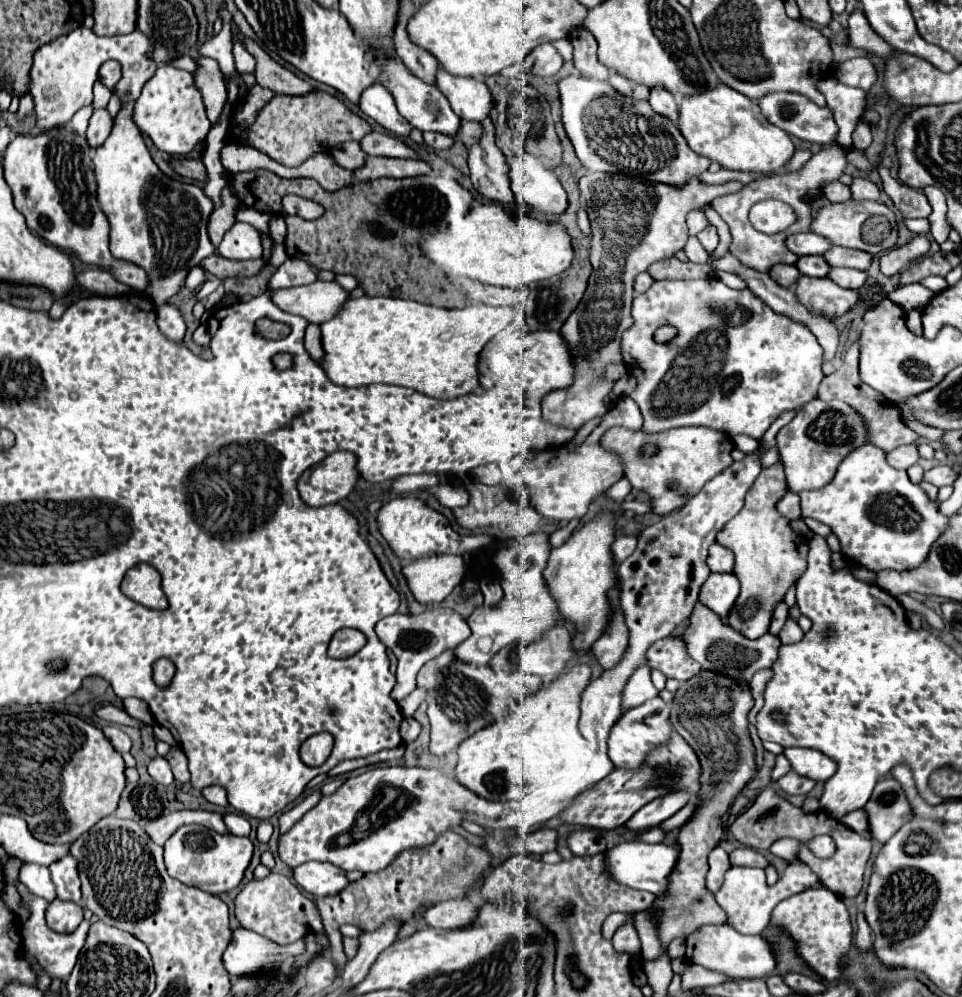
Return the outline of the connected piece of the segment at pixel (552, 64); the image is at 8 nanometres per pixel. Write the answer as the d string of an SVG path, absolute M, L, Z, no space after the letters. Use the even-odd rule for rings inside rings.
M539 44L523 60L523 70L537 76L553 76L559 72L561 66L563 66L563 58L551 44Z

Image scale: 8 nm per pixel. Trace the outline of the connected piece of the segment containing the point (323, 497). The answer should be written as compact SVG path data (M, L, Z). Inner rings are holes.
M333 452L309 470L305 482L303 476L299 478L297 490L307 506L327 506L343 500L353 490L355 482L355 456L351 452ZM317 488L325 494L317 494Z

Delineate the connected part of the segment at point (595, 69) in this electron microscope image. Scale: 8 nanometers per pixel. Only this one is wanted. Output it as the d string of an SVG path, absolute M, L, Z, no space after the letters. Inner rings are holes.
M579 26L569 34L569 38L573 44L575 68L589 78L605 80L609 76L609 70L603 64L599 64L599 60L597 60L597 40L593 38L593 34L587 32L587 28Z

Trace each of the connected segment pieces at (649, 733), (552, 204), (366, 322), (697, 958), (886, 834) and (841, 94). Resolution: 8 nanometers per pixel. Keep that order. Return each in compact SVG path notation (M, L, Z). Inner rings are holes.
M657 696L653 700L647 700L645 704L625 712L615 726L611 728L609 736L609 760L613 762L615 768L625 768L625 770L635 770L645 766L645 756L653 752L655 746L665 746L671 740L671 724L669 724L669 706Z
M513 158L509 162L511 166L511 188L515 194L519 194L525 204L531 208L533 214L563 214L567 210L567 192L561 186L555 172L545 168L537 158Z
M357 298L347 300L341 310L321 324L323 358L321 368L337 386L365 386L365 384L395 384L413 388L431 398L451 400L473 392L477 382L477 356L483 346L513 320L513 308L493 308L485 304L471 304L465 308L437 308L401 298Z
M727 924L719 926L701 926L693 934L687 936L687 954L685 958L691 964L699 964L707 970L721 972L731 980L745 980L745 978L765 978L773 972L775 960L771 954L769 944L761 936L743 936Z
M895 778L881 780L863 810L867 812L871 838L881 844L885 844L913 816L911 804Z
M834 77L820 81L817 84L817 89L825 94L827 106L833 110L835 122L839 126L837 144L849 146L851 144L849 138L855 128L855 122L863 114L865 90L841 84Z

